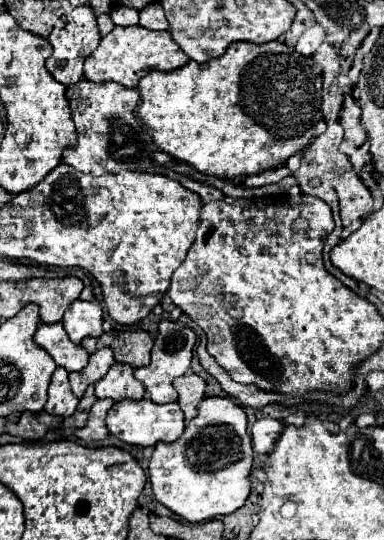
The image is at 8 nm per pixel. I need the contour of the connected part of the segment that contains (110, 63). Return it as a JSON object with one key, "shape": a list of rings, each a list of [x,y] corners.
{"shape":[[[141,25],[135,27],[115,27],[105,35],[91,57],[85,61],[85,79],[93,83],[115,81],[123,87],[135,89],[139,79],[149,71],[175,71],[189,63],[189,57],[175,45],[169,31],[151,31]]]}

